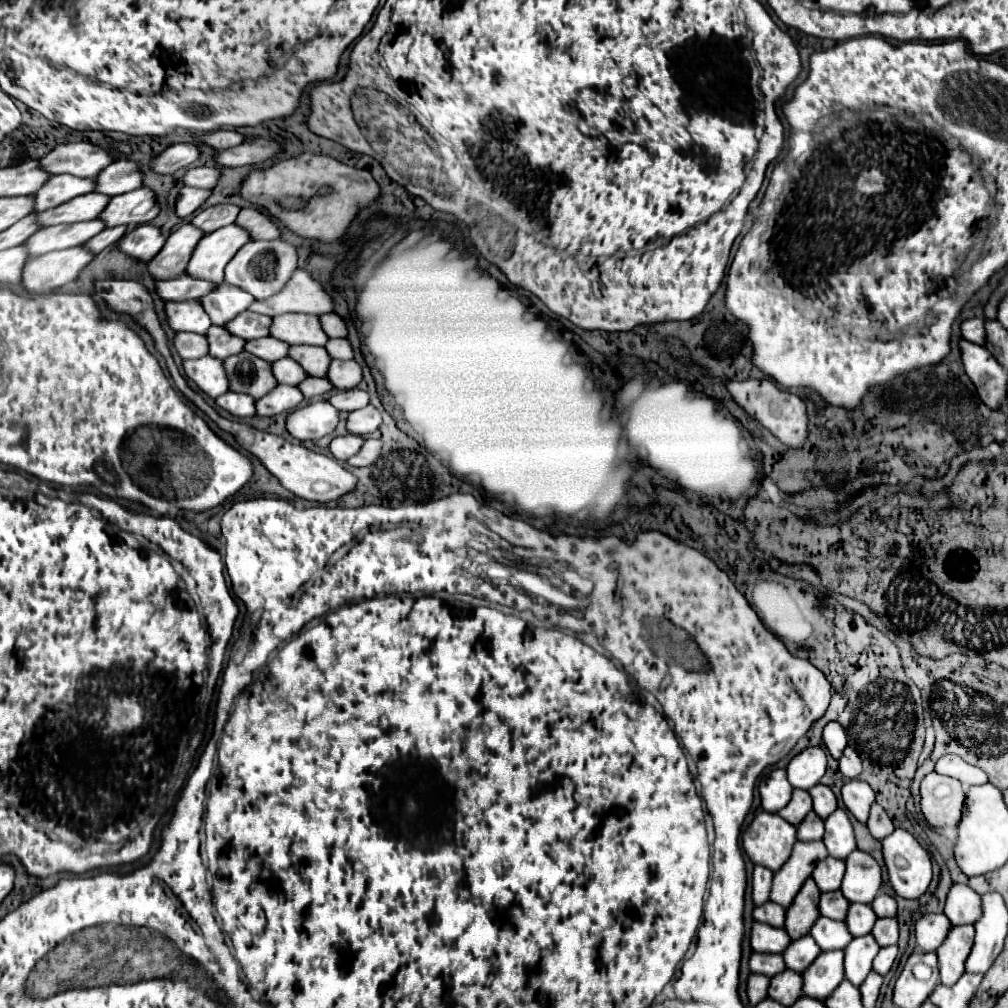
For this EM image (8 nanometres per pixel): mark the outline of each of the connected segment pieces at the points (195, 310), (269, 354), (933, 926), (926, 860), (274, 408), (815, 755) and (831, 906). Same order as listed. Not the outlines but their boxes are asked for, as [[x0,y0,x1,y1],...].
[[166,300,212,334],[246,336,288,362],[916,914,952,952],[882,828,932,900],[256,386,302,416],[788,748,826,790],[820,890,850,920]]

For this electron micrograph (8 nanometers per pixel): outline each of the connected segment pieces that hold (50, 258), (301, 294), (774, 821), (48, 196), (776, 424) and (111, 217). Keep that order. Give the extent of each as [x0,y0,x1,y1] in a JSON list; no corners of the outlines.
[[22,246,96,294],[250,268,334,318],[742,812,796,872],[36,174,96,212],[726,378,808,450],[102,188,160,228]]

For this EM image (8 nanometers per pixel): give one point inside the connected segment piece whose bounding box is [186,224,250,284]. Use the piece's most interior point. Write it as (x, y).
(215, 250)

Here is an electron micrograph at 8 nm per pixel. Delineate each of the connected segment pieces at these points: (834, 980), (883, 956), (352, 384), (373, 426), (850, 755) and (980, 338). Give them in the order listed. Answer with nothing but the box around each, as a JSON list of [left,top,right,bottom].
[[802,950,844,1000],[874,946,898,976],[326,360,362,390],[348,404,382,436],[838,748,862,778],[962,318,986,346]]

